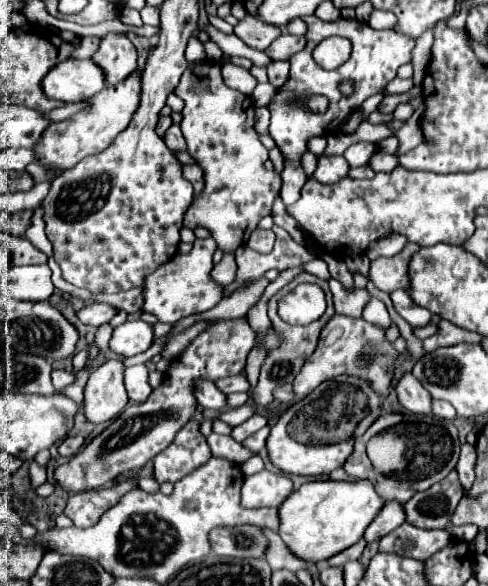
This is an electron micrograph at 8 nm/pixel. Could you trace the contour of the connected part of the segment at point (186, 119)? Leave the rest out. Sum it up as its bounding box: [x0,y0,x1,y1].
[173,59,281,255]

